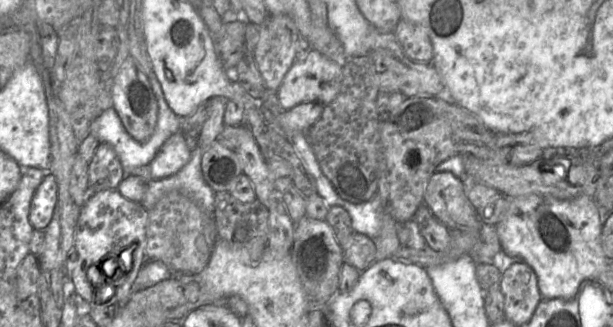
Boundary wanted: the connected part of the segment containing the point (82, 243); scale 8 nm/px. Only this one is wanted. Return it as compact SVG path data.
M101 190L81 207L74 237L74 248L68 260L68 279L74 285L74 292L88 304L95 304L94 284L112 279L115 294L102 306L127 303L132 293L132 285L142 266L124 273L120 267L120 254L130 249L132 244L146 247L146 225L148 210L141 203L124 198L117 190Z

